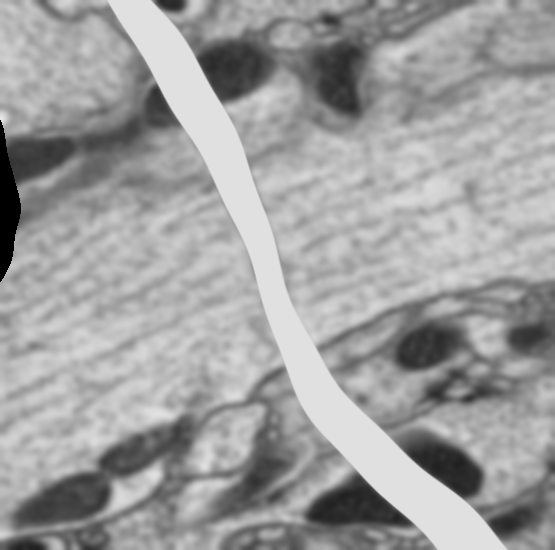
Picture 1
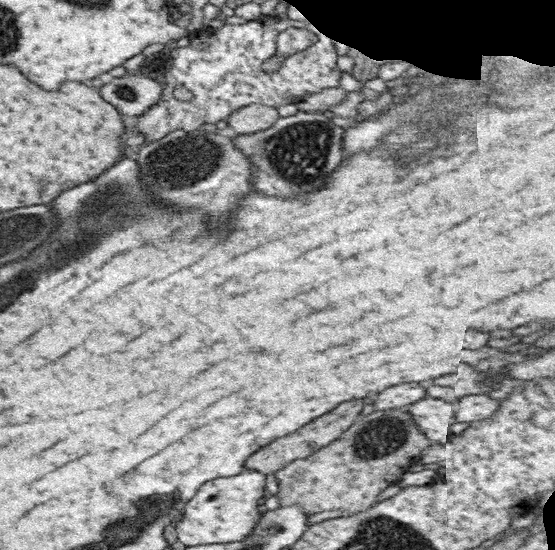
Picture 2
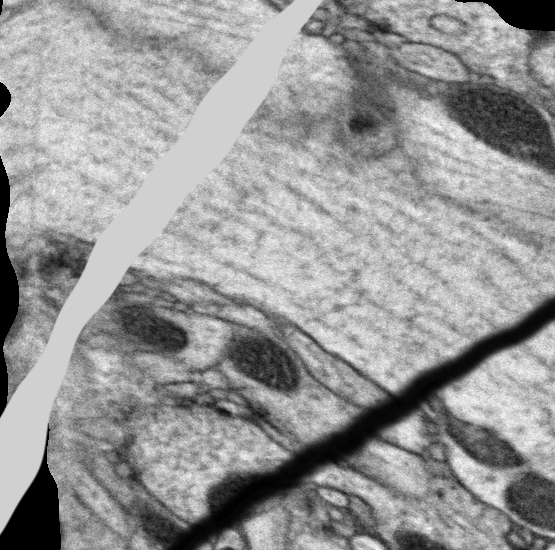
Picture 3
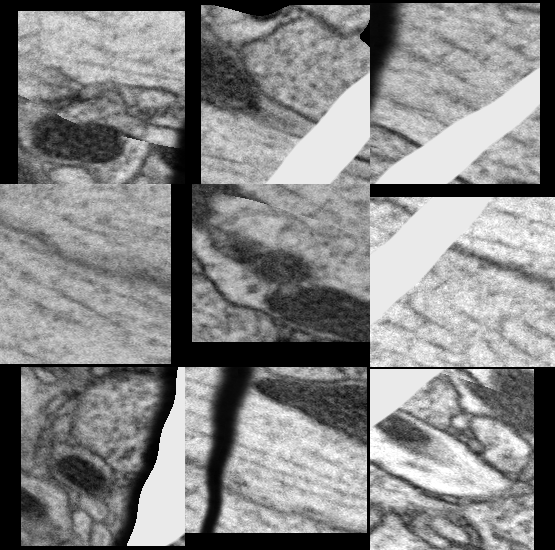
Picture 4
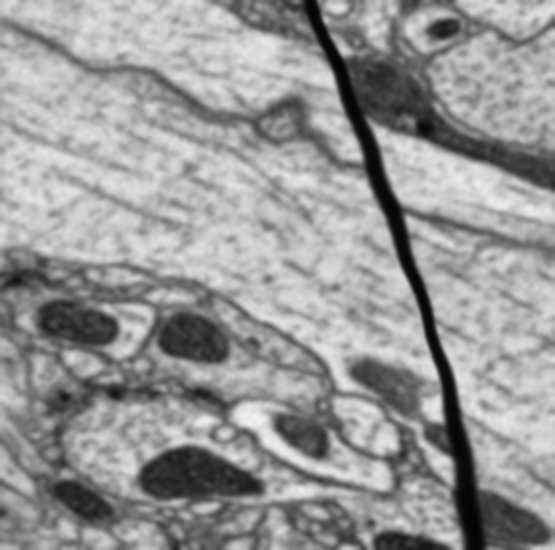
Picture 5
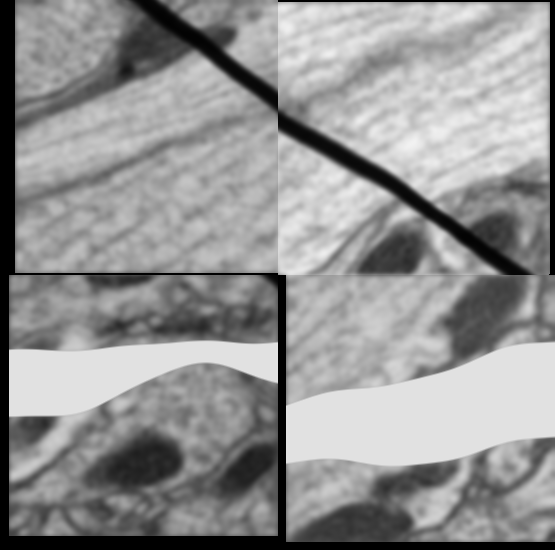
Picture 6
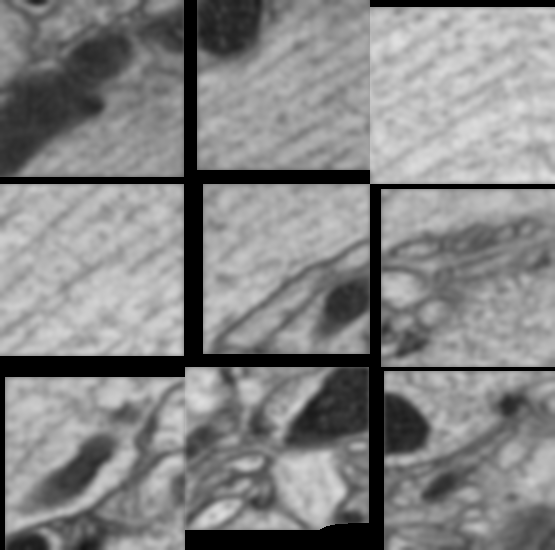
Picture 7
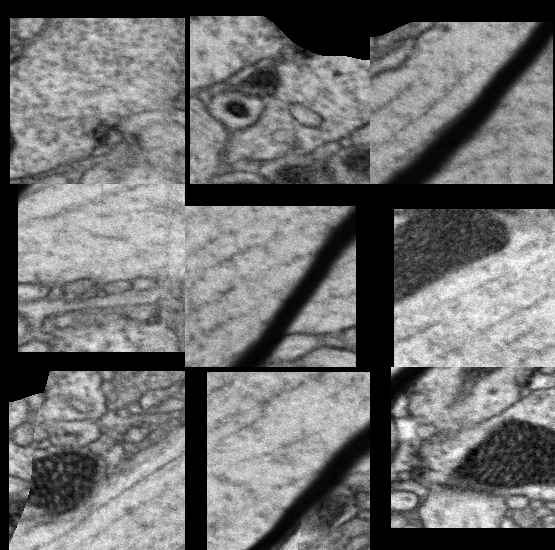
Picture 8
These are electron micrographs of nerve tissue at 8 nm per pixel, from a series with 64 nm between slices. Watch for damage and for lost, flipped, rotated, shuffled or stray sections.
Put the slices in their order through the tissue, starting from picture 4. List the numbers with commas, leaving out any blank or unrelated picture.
4, 6, 5, 3, 1, 2, 7, 8

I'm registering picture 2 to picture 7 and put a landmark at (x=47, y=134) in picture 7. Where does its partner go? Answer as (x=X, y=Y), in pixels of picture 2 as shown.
(x=118, y=231)

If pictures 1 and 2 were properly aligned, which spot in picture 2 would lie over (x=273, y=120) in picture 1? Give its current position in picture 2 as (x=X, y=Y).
(x=237, y=206)

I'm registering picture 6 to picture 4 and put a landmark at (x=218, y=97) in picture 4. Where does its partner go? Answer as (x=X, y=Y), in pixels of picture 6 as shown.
(x=159, y=57)

